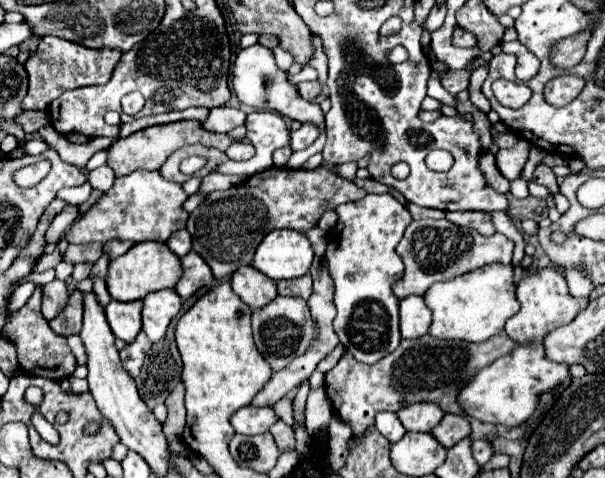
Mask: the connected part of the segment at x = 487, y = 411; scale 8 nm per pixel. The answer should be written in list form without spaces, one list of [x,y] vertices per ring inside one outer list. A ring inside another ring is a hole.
[[[546,267],[534,275],[524,275],[516,287],[516,295],[520,301],[520,311],[506,321],[506,335],[510,339],[518,339],[520,345],[512,353],[496,359],[492,365],[476,373],[476,377],[460,389],[460,397],[456,397],[456,403],[468,417],[510,427],[522,425],[534,413],[538,395],[552,391],[568,377],[568,365],[550,363],[544,357],[542,341],[556,327],[570,323],[588,303],[588,299],[576,299],[568,293],[564,275],[554,267]]]

